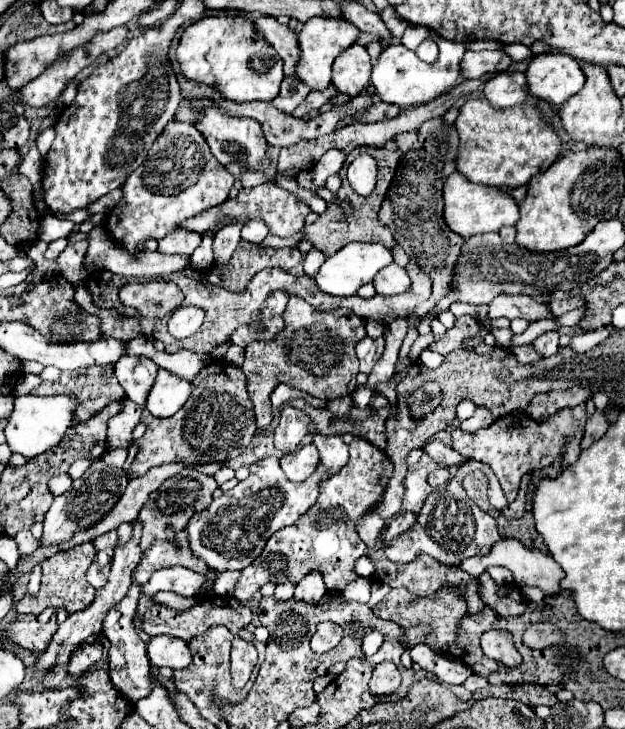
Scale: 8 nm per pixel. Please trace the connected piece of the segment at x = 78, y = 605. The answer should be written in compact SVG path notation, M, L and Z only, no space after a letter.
M82 543L78 547L66 549L42 563L42 587L38 595L26 595L18 605L18 613L42 613L46 607L54 607L54 599L58 607L64 607L68 613L80 611L90 605L94 599L94 587L86 581L86 571L90 563L94 561L94 545L92 543Z

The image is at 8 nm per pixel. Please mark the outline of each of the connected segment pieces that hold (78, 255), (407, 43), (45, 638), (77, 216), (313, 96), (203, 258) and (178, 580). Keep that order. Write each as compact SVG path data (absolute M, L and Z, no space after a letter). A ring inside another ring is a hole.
M80 241L76 245L68 245L60 257L56 259L58 265L60 265L60 271L62 275L74 283L74 287L78 285L86 285L86 269L84 269L84 253L86 253L86 247L88 243L86 241Z
M408 24L402 39L401 43L408 49L415 51L417 47L428 38L431 30L425 26Z
M20 615L10 627L6 627L6 639L14 641L36 653L44 653L58 629L56 615L48 623L40 623L36 615Z
M76 209L72 213L54 213L54 217L58 217L58 219L70 219L72 223L82 223L82 221L86 221L90 217L90 213L86 209Z
M330 85L328 89L321 91L312 90L305 100L294 109L292 115L304 117L304 115L308 115L312 109L320 109L320 107L326 105L326 103L330 103L330 99L332 99L334 95L338 95L338 90L334 85Z
M206 231L204 233L204 239L200 243L200 247L192 253L192 261L190 265L194 269L200 269L200 271L208 271L212 267L212 239L214 239L214 231Z
M168 567L156 571L152 579L142 587L142 593L148 599L158 591L174 591L190 597L190 595L198 595L198 591L202 591L208 579L210 579L208 575L198 575L196 571L184 567Z

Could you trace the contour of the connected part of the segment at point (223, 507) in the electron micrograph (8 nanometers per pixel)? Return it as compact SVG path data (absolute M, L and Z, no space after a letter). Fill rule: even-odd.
M316 435L313 444L320 451L320 465L310 479L294 483L284 477L284 471L280 469L280 463L276 459L262 459L250 465L250 475L246 477L246 481L240 481L220 499L214 499L206 511L196 513L186 527L194 555L198 555L198 559L202 561L222 561L222 571L242 571L244 567L248 567L260 555L272 533L286 525L292 525L304 511L314 505L318 497L318 483L346 465L348 445L340 435Z

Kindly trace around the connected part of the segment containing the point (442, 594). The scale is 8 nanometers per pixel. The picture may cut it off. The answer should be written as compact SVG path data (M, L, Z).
M404 587L392 589L376 607L374 615L380 619L388 619L398 623L404 629L416 627L416 625L428 625L430 631L426 633L426 645L430 645L434 651L448 651L448 647L458 637L458 621L462 621L468 615L466 597L458 587L440 587L430 597L416 597L408 593Z

